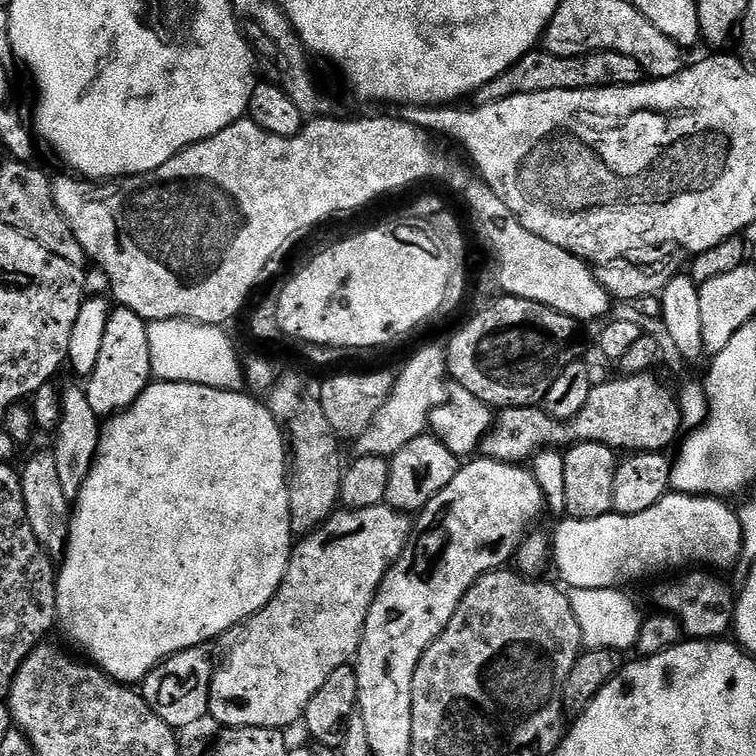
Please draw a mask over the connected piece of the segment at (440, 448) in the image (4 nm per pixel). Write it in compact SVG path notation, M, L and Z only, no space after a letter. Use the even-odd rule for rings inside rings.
M431 434L414 438L414 442L406 442L406 446L390 458L390 463L390 483L386 486L384 503L409 514L419 513L438 494L442 494L442 490L454 482L454 474L462 466L458 457Z

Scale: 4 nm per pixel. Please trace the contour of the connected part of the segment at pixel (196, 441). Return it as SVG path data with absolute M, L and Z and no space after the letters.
M153 382L148 385L144 393L136 399L135 403L124 412L118 413L111 417L101 427L100 445L96 451L96 461L90 470L90 474L86 478L86 482L82 486L79 495L74 501L74 511L72 513L72 525L70 526L70 538L68 539L68 549L64 552L62 563L58 568L56 577L56 619L58 621L59 631L64 631L82 651L91 663L105 672L107 676L113 680L119 680L122 684L129 686L139 685L152 671L163 662L170 659L174 654L178 654L182 650L190 650L191 648L199 648L207 645L207 640L223 637L234 626L238 626L244 620L248 620L258 610L262 610L270 602L270 598L274 598L274 594L282 586L284 575L288 569L288 563L292 557L294 547L294 533L292 530L292 510L290 508L290 452L286 447L286 437L279 424L276 423L272 416L271 410L263 403L260 404L251 395L244 392L223 392L217 388L210 386L202 386L201 384L179 384L178 382Z

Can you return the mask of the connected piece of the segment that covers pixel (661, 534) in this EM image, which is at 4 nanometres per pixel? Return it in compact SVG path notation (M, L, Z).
M672 490L654 506L650 506L650 510L642 510L638 514L621 516L619 512L613 510L602 518L561 519L557 523L561 524L557 526L556 533L551 533L550 536L550 552L554 557L554 568L556 564L561 578L565 580L563 583L569 589L578 590L628 586L624 584L644 580L647 576L656 576L659 572L672 574L677 570L691 569L693 566L707 566L712 570L728 568L731 564L741 563L744 554L744 528L740 524L739 511L724 503L728 502L715 496L691 496L688 492Z

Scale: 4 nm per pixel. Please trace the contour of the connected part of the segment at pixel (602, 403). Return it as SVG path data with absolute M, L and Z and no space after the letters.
M651 372L622 378L604 384L595 383L586 405L572 420L554 419L538 406L503 409L493 429L484 438L481 453L487 459L521 465L546 447L568 448L586 441L596 441L617 450L626 448L628 452L640 452L643 446L655 446L657 451L665 451L664 442L672 436L674 428L678 427L676 424L652 424L652 414L658 414L656 410L660 402L664 402L662 386L660 390L656 388L659 377Z

